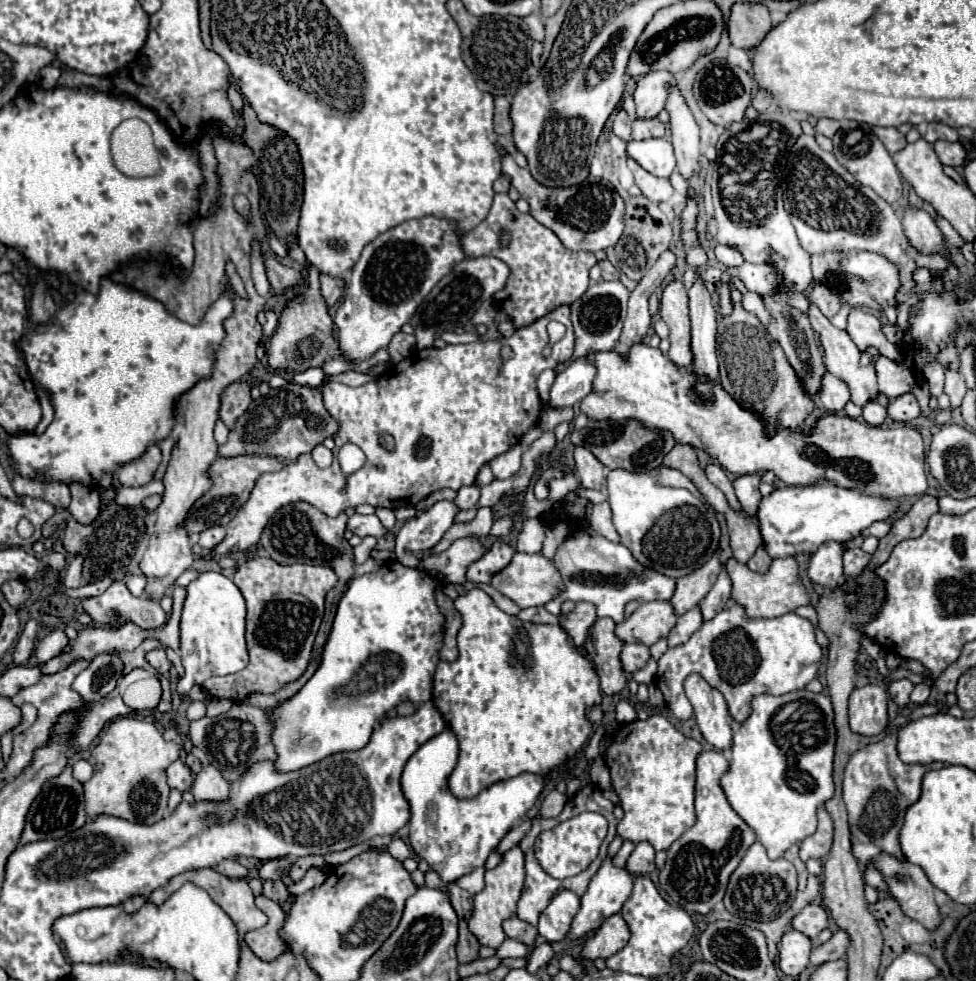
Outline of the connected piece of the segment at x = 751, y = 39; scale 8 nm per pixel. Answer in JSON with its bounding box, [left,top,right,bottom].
[728,3,772,51]

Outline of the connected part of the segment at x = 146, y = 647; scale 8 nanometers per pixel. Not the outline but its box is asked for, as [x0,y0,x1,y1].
[120,639,160,671]

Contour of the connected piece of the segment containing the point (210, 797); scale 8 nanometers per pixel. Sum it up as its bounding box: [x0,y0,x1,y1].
[192,765,230,801]

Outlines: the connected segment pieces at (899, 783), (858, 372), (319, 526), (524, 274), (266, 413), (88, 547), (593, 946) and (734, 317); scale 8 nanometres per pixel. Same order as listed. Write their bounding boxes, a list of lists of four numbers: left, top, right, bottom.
[[844,735,942,867],[810,305,880,407],[260,503,356,585],[462,195,596,327],[220,383,338,461],[62,485,148,583],[580,915,630,961],[716,309,814,437]]

